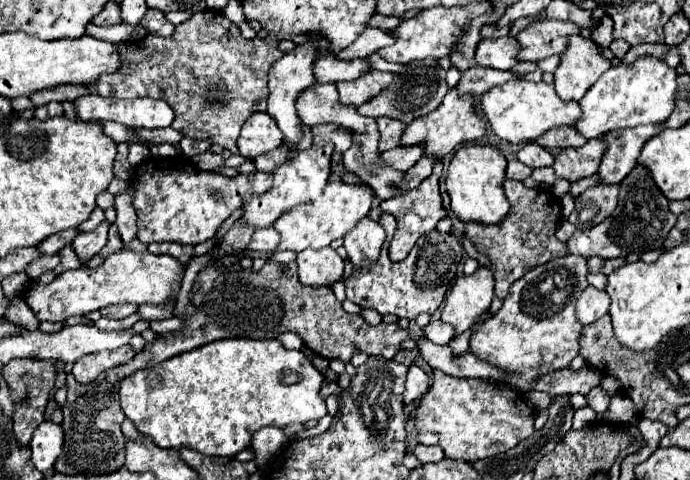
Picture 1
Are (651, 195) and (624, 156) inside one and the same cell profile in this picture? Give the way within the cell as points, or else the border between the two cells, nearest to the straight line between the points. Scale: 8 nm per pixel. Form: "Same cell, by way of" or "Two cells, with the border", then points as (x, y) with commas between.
Two cells, with the border (619, 184), (624, 180), (624, 177), (626, 177), (626, 175), (628, 175), (628, 173), (632, 171), (634, 167), (637, 167), (638, 162)

